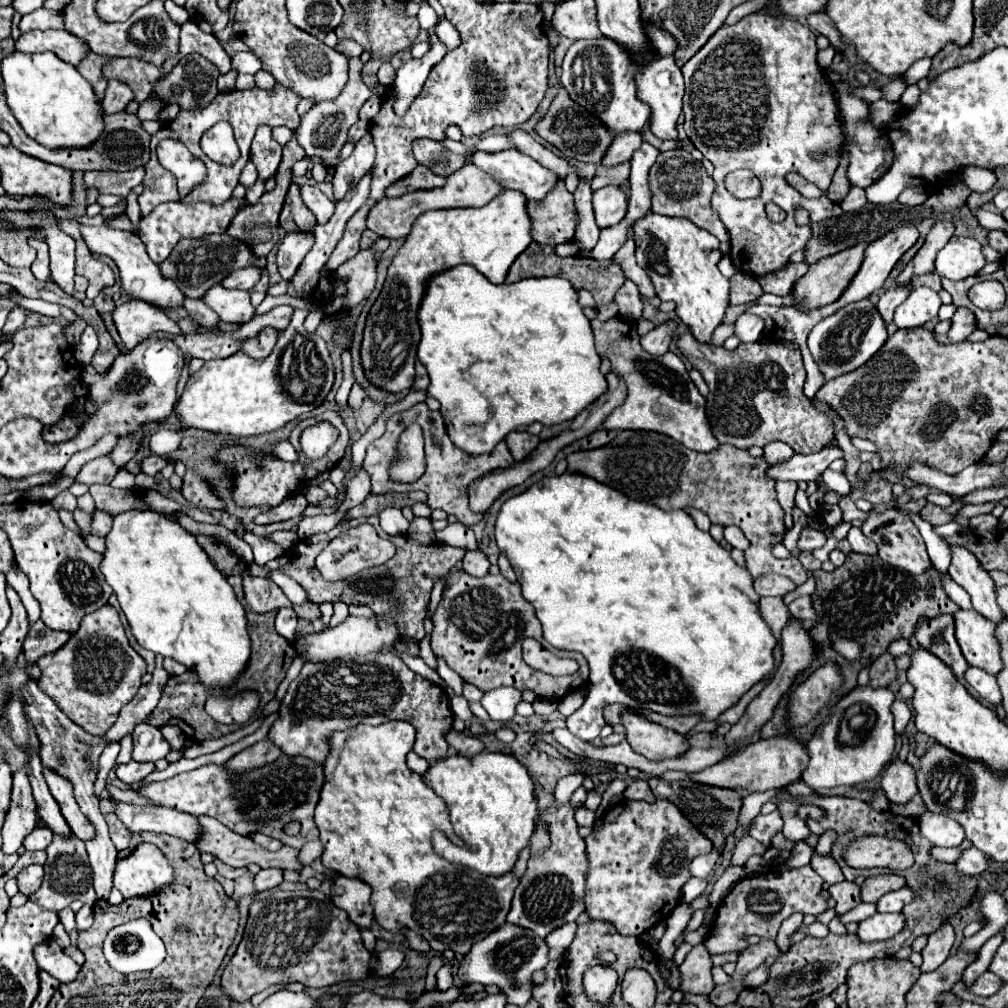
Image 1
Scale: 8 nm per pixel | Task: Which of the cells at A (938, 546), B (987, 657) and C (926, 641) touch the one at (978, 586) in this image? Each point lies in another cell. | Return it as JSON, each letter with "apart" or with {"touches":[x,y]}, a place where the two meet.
{"A":{"touches":[950,560]},"B":{"touches":[983,615]},"C":"apart"}

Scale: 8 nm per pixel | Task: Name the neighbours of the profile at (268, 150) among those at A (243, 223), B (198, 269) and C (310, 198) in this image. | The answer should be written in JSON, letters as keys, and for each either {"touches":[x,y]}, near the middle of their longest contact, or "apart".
{"A":{"touches":[280,161]},"B":"apart","C":"apart"}

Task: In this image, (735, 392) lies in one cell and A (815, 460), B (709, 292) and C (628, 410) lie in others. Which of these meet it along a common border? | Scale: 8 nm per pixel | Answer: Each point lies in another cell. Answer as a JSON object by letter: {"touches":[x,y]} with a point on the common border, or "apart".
{"A":{"touches":[811,453]},"B":{"touches":[698,340]},"C":{"touches":[709,422]}}

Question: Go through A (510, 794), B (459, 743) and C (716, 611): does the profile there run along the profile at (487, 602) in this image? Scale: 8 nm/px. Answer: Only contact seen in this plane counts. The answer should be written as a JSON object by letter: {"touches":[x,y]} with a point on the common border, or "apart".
{"A":"apart","B":"apart","C":{"touches":[533,609]}}

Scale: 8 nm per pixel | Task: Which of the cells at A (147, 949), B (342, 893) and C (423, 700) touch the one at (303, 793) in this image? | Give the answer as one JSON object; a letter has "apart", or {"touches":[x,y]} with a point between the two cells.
{"A":"apart","B":"apart","C":{"touches":[302,756]}}

